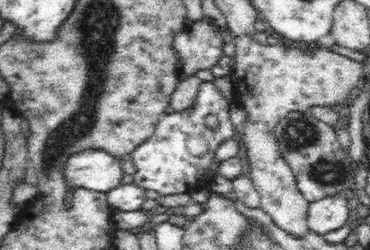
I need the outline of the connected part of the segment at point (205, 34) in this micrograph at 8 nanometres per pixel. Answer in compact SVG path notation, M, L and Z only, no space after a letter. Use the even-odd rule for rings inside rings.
M205 19L193 23L189 31L177 33L173 44L177 48L177 56L181 58L179 81L193 75L198 69L210 69L225 57L221 30Z

